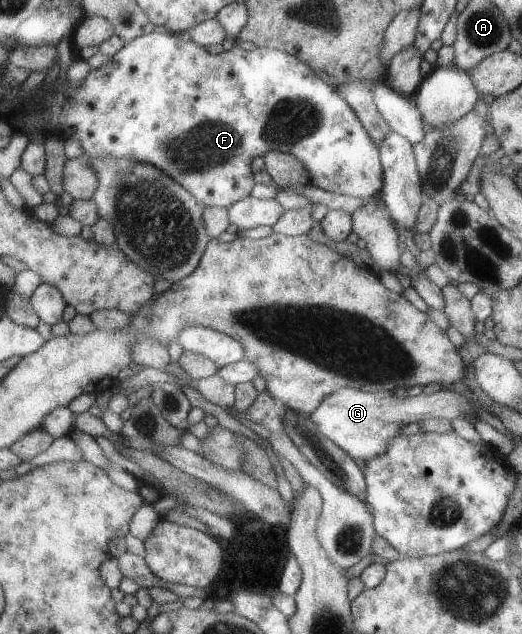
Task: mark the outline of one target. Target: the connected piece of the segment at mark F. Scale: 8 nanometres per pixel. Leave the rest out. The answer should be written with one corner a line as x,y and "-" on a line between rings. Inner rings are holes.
150,33
138,37
127,45
111,61
100,67
92,68
87,79
81,86
72,85
68,79
59,84
58,94
53,96
54,103
50,114
46,116
46,126
50,126
53,133
58,135
78,135
78,141
82,144
85,153
92,157
102,157
104,154
118,157
119,159
135,159
140,163
156,165
164,172
182,183
198,200
206,203
206,206
226,207
240,202
243,198
249,197
254,190
255,180
253,173
254,158
262,157
272,151
288,153
295,156
307,168
311,176
311,184
314,187
330,191
334,194
368,198
379,196
383,187
383,164
379,155
379,146
370,138
364,125
352,107
338,89
316,74
305,62
298,60
294,55
286,51
270,47
256,47
256,50
245,51
237,43
228,51
213,55
207,51
207,47
198,44
196,41
184,40
179,33

